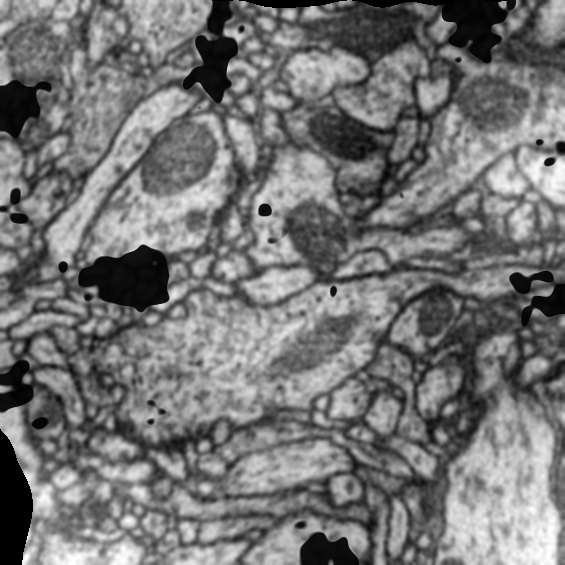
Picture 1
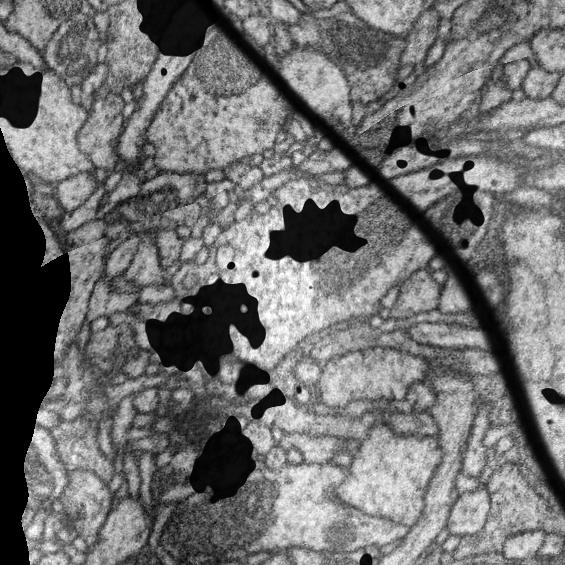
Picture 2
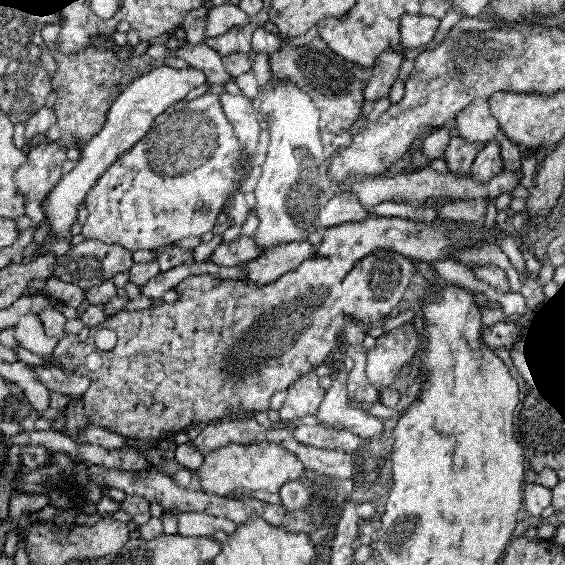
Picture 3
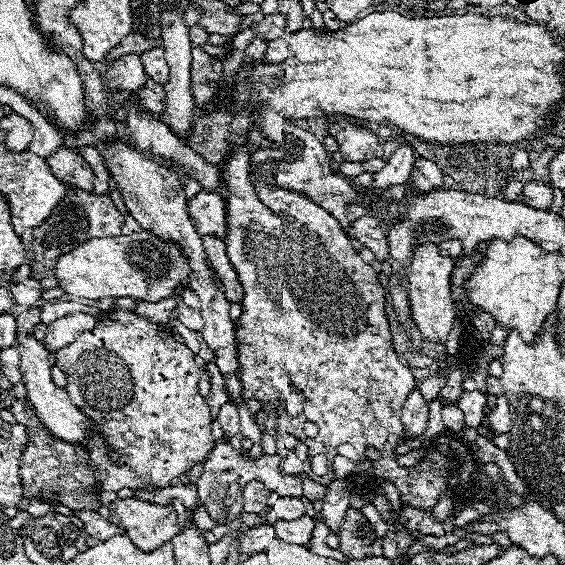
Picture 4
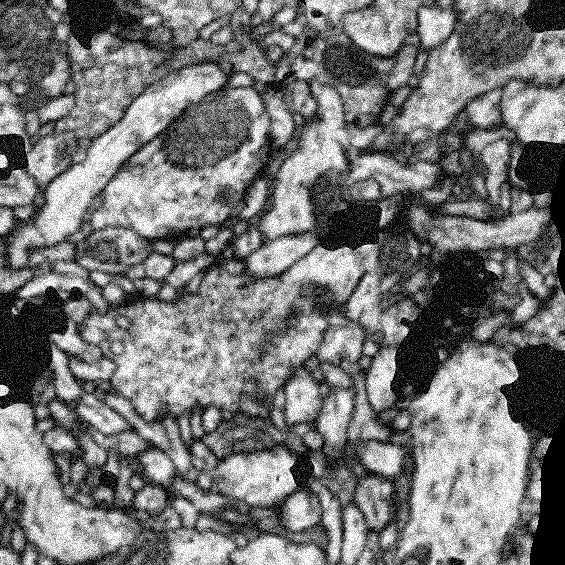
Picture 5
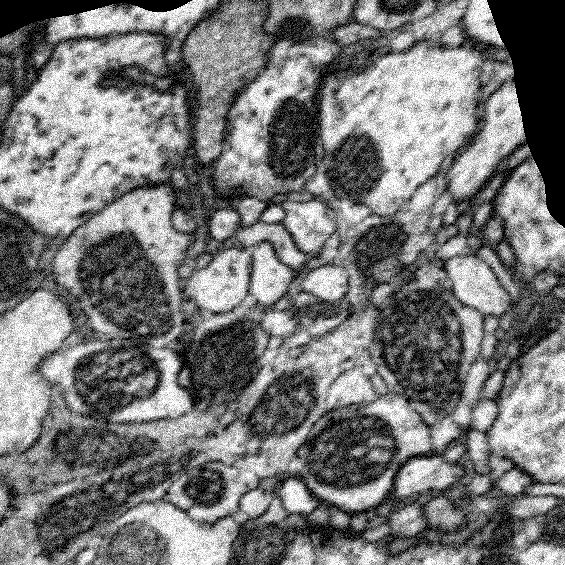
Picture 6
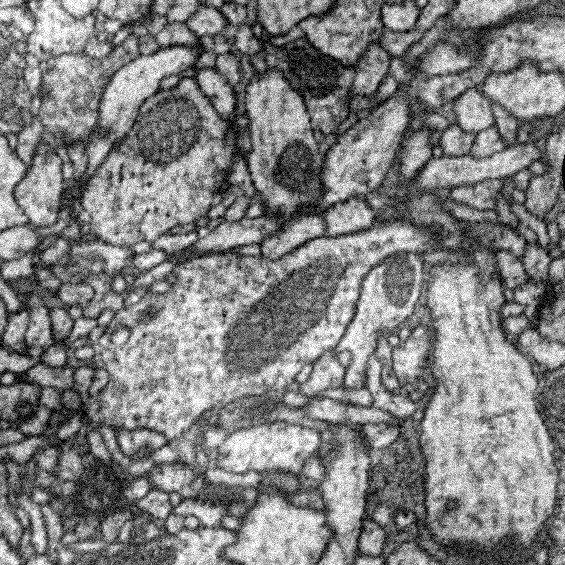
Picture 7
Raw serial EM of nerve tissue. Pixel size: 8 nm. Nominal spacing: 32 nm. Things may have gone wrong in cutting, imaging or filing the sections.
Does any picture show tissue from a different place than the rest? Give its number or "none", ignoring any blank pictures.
6

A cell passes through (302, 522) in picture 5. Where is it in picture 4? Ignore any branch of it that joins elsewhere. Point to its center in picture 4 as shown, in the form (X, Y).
(453, 247)

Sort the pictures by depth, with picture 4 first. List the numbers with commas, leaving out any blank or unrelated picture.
4, 7, 2, 3, 1, 5

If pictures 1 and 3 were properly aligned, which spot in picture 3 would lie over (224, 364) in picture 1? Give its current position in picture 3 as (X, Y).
(192, 351)

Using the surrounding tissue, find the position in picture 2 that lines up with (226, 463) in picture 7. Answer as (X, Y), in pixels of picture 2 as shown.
(325, 395)

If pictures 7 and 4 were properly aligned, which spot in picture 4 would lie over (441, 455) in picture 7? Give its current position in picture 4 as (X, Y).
(463, 123)

